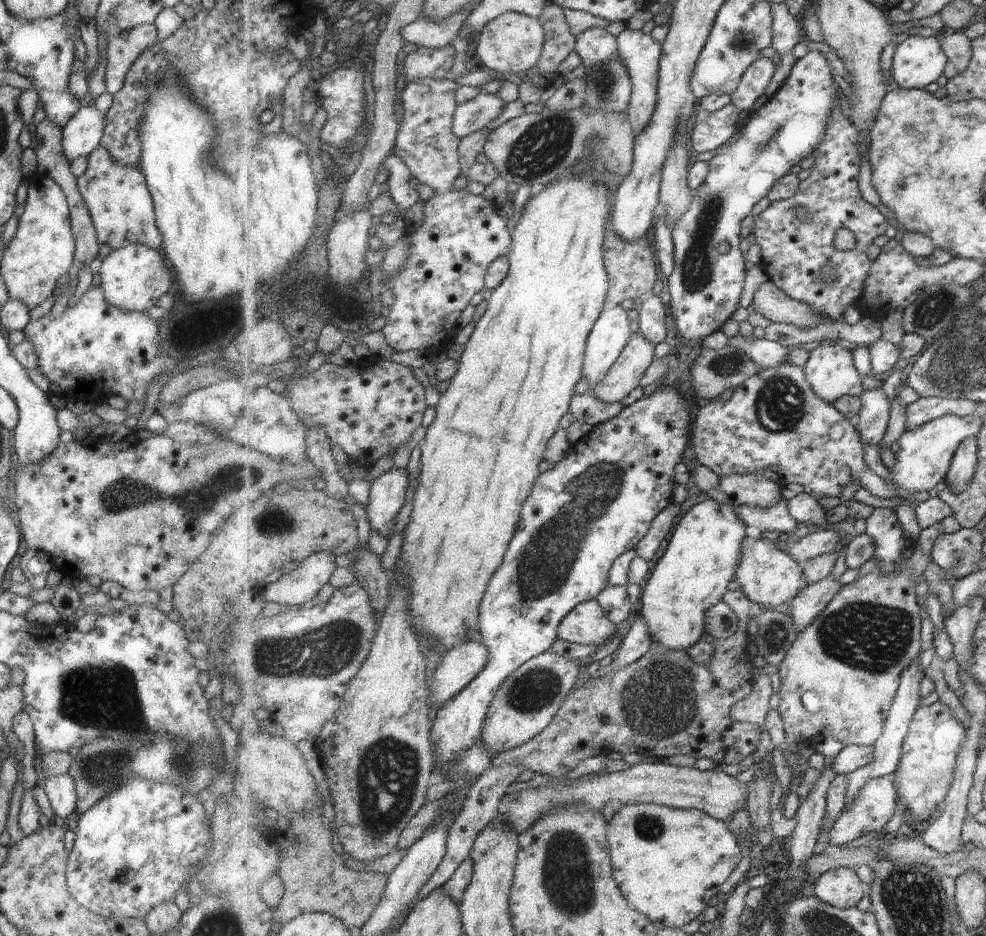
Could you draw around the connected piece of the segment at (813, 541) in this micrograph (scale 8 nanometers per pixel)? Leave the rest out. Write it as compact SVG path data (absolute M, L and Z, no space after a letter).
M832 529L816 530L799 542L789 542L789 553L798 563L825 553L835 553L842 537L842 533Z

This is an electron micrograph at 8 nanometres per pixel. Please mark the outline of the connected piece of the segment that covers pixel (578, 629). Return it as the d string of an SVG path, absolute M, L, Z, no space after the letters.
M597 599L578 604L562 621L558 640L603 646L623 627L608 619Z

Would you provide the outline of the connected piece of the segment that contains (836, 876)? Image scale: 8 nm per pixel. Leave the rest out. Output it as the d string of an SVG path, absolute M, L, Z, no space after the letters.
M847 867L831 869L814 883L815 896L840 909L857 906L867 892L854 869Z

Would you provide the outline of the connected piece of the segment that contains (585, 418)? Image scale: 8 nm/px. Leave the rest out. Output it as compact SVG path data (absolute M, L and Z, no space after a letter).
M586 390L584 393L574 395L570 412L579 423L589 423L596 427L619 416L625 407L623 403L613 407L602 405L591 391Z

